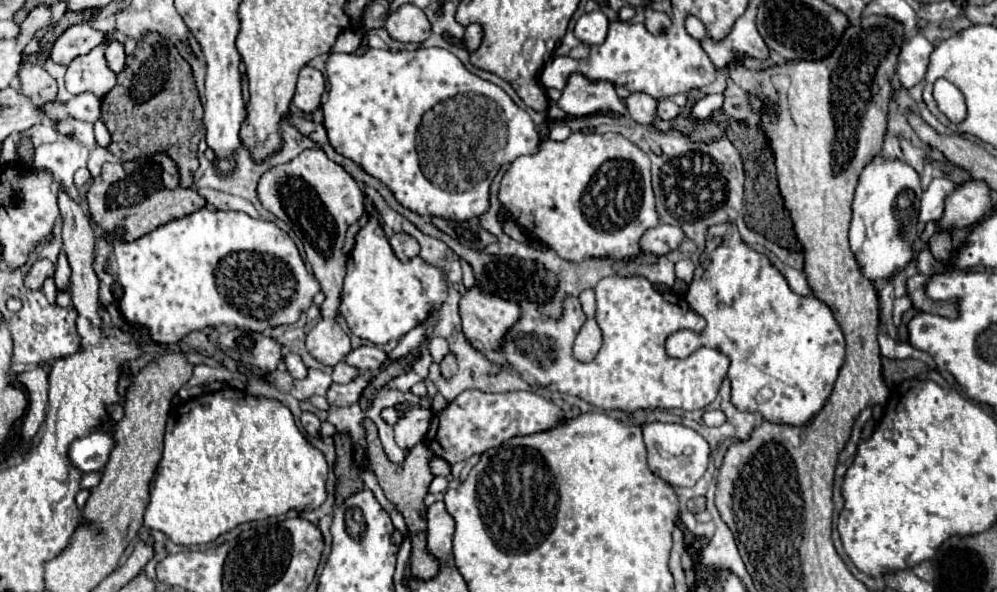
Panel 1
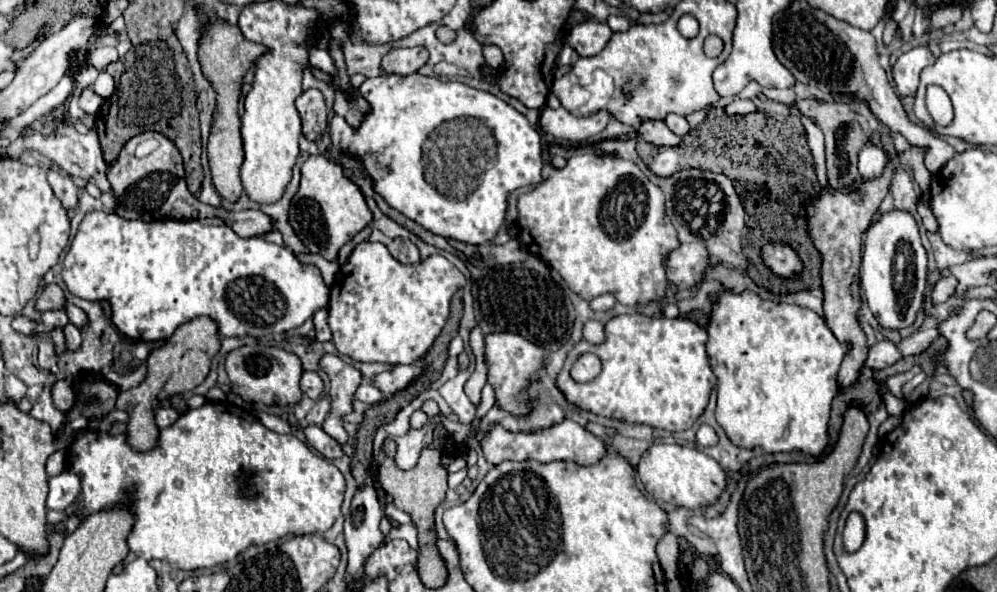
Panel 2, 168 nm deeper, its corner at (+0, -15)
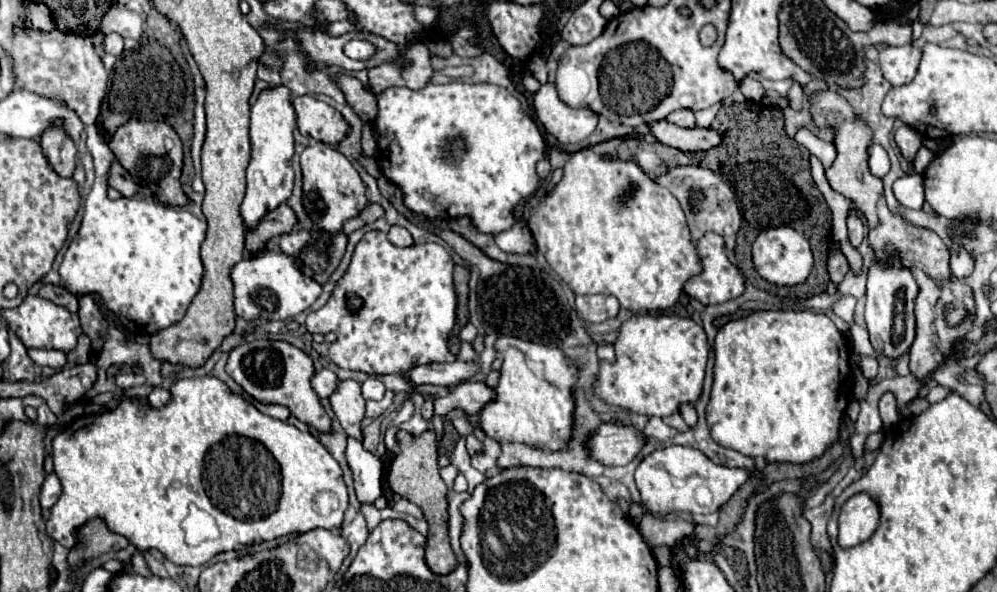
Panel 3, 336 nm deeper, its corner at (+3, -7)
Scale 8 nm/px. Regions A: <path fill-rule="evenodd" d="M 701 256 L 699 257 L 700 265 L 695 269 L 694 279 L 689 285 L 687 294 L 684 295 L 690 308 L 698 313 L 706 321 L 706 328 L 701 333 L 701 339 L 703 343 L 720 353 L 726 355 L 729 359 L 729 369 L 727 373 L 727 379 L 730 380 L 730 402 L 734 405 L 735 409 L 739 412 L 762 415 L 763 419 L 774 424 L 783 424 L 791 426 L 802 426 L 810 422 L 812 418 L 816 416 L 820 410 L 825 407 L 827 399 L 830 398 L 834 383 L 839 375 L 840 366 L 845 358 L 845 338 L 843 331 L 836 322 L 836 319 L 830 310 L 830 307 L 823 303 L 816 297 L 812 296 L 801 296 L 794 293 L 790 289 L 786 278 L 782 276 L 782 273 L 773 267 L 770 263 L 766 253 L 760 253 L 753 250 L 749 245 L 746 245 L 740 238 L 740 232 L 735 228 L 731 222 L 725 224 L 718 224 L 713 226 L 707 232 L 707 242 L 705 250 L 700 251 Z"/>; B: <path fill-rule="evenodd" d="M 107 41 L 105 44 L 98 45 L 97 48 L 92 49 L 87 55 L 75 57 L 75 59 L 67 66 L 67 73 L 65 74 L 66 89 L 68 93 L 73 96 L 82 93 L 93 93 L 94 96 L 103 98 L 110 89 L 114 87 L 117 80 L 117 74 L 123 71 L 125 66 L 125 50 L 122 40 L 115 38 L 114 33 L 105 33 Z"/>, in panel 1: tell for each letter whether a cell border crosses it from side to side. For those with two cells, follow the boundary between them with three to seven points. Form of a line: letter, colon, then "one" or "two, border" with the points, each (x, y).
A: one
B: two, border (115, 38), (105, 47), (103, 54), (106, 66), (116, 74)

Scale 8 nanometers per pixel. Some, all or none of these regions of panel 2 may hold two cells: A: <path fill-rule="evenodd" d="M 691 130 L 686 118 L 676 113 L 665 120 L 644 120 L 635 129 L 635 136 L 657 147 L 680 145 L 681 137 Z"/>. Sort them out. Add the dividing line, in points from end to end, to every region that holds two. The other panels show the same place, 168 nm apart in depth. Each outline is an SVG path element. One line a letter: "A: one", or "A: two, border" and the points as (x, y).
A: two, border (663, 120), (665, 125), (680, 137)

